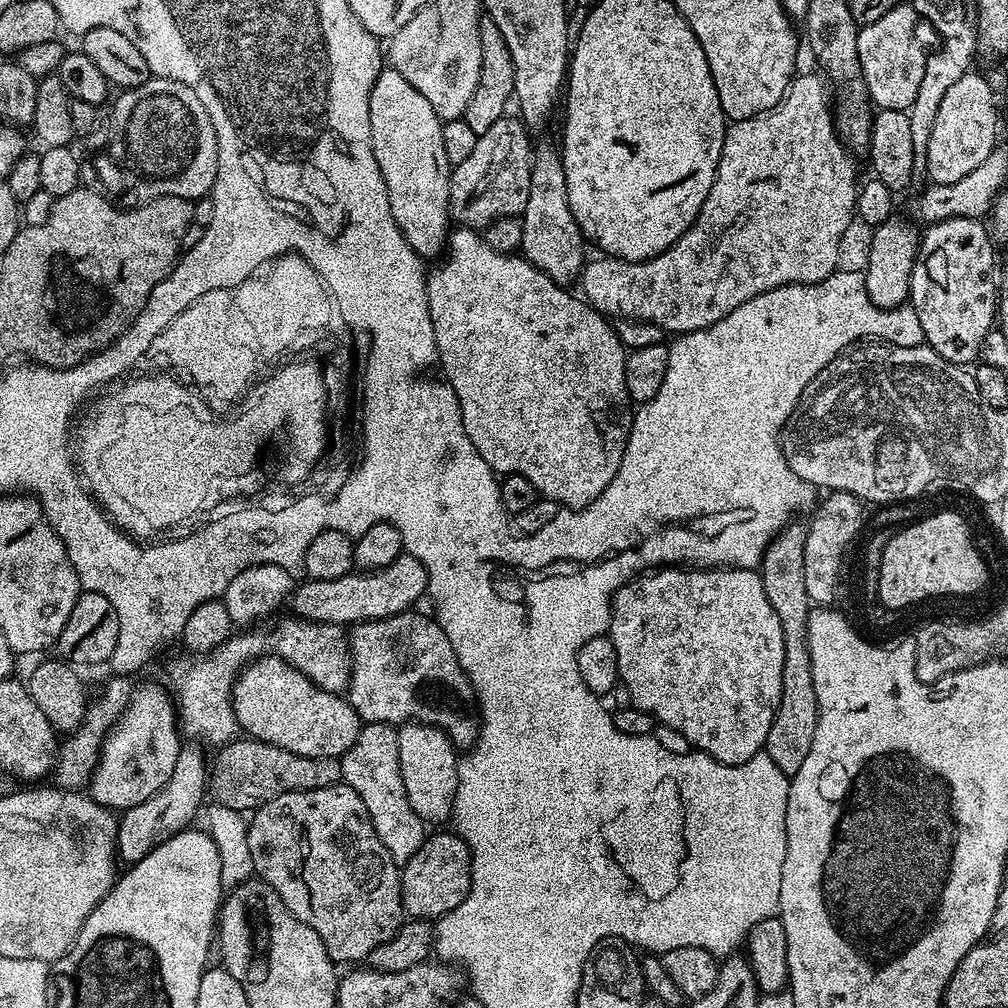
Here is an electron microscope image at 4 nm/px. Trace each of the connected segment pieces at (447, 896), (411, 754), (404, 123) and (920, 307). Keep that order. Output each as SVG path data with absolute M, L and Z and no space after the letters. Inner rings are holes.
M444 830L433 831L436 832L433 836L432 833L425 835L422 846L402 865L402 871L399 873L398 883L400 885L400 897L404 903L405 913L407 913L409 917L426 921L442 917L450 910L454 910L454 906L459 906L470 890L472 859L470 858L470 850L468 849L467 842L460 836L457 836L455 831L440 831Z
M409 722L399 725L397 740L402 786L406 786L414 814L418 814L418 818L429 825L443 825L440 823L451 817L458 786L458 752L452 739L432 724Z
M391 66L381 67L378 78L374 82L374 90L370 94L370 134L374 158L378 162L378 170L382 170L382 178L386 182L386 190L390 198L390 210L394 214L394 222L398 230L410 242L410 246L421 258L429 258L445 249L450 235L450 178L453 165L446 158L446 150L442 146L442 121L434 114L434 106L398 74Z
M957 216L927 225L920 238L908 291L910 307L918 314L918 322L922 322L924 344L951 364L961 366L975 365L981 359L982 342L998 320L998 259L992 249L993 237L982 225L980 220Z

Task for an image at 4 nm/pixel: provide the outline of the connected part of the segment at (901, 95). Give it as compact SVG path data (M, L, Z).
M901 2L894 6L878 22L863 25L858 31L858 62L860 78L868 91L869 101L877 109L908 111L908 107L918 95L918 86L926 70L928 56L916 37L916 24L921 19L916 8L910 2Z

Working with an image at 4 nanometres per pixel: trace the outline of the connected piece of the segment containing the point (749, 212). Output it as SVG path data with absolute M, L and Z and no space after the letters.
M803 74L793 76L792 84L786 90L782 102L778 102L778 106L760 112L748 120L729 123L724 133L720 165L716 171L714 186L710 186L710 194L706 194L706 202L702 202L702 210L696 221L688 227L686 234L682 234L682 238L678 238L678 242L674 242L672 248L649 260L619 260L617 256L606 255L601 255L600 260L589 259L578 277L578 284L584 287L583 299L597 312L602 312L609 318L646 320L649 324L656 324L664 329L665 333L679 334L714 326L714 322L726 318L730 310L738 310L742 302L750 302L750 298L758 298L758 294L766 294L766 290L774 290L787 284L817 284L830 278L839 265L836 263L840 260L840 243L844 240L844 231L851 226L852 220L854 224L858 179L856 180L856 164L852 161L855 160L853 153L844 147L843 140L836 135L829 85L819 75L816 76L803 76Z

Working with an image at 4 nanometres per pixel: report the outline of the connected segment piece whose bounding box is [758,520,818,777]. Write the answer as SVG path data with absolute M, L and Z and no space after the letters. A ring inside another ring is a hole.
M791 521L768 543L758 569L762 586L766 590L766 598L770 598L770 606L774 606L778 622L782 622L784 635L782 698L778 702L778 710L774 714L774 722L770 726L770 734L766 738L763 751L767 752L770 758L774 758L774 766L778 766L778 770L782 770L782 774L788 777L798 774L806 754L810 754L810 746L814 746L814 730L818 726L818 698L814 694L814 674L810 668L808 649L810 601L806 594L804 565L808 529L803 521L798 521Z

